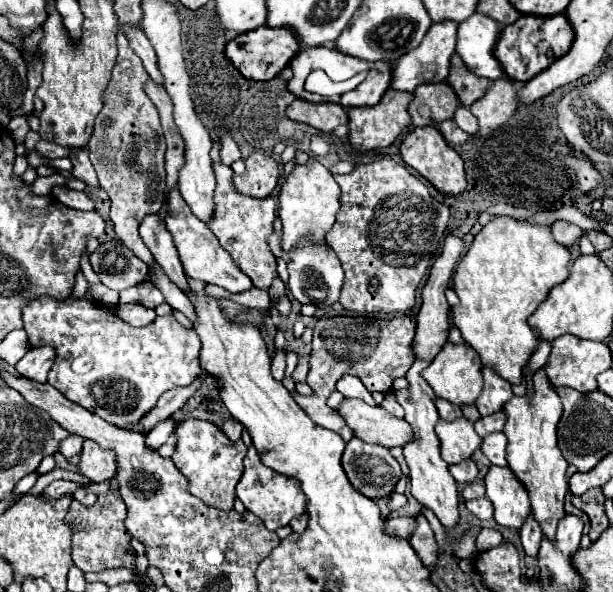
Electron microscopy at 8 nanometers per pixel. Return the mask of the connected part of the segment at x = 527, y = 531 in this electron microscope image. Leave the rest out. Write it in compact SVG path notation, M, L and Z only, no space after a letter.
M532 515L526 519L526 523L524 523L522 531L520 531L520 541L522 541L522 551L528 557L536 557L538 555L542 535L540 535L540 525L536 523L536 519L532 519Z

